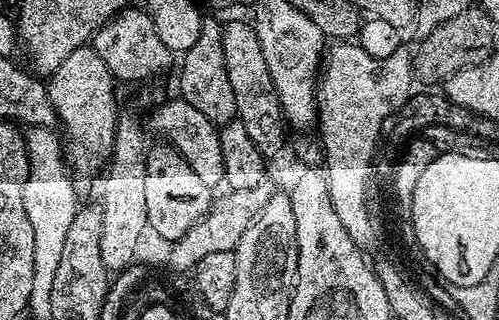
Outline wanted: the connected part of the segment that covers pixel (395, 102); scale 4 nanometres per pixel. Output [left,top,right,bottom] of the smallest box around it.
[317,44,416,252]

